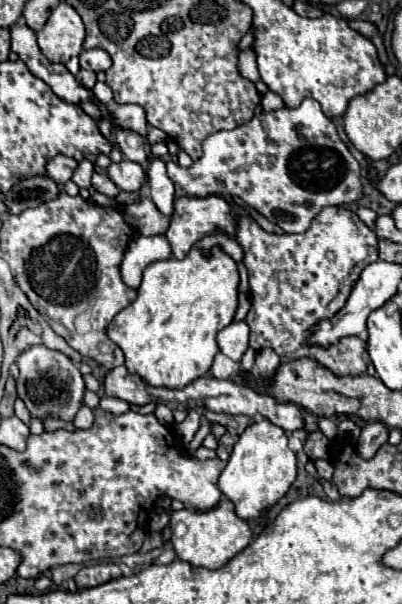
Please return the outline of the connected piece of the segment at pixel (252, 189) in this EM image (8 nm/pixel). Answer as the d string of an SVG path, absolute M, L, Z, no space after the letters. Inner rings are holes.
M306 98L298 108L280 108L268 114L262 112L234 130L220 130L212 134L204 140L202 158L190 168L180 168L172 160L166 162L166 167L168 176L180 184L188 196L236 196L288 234L308 230L312 218L326 206L354 204L364 196L360 164L340 140L334 122L324 116L320 104L314 98Z

